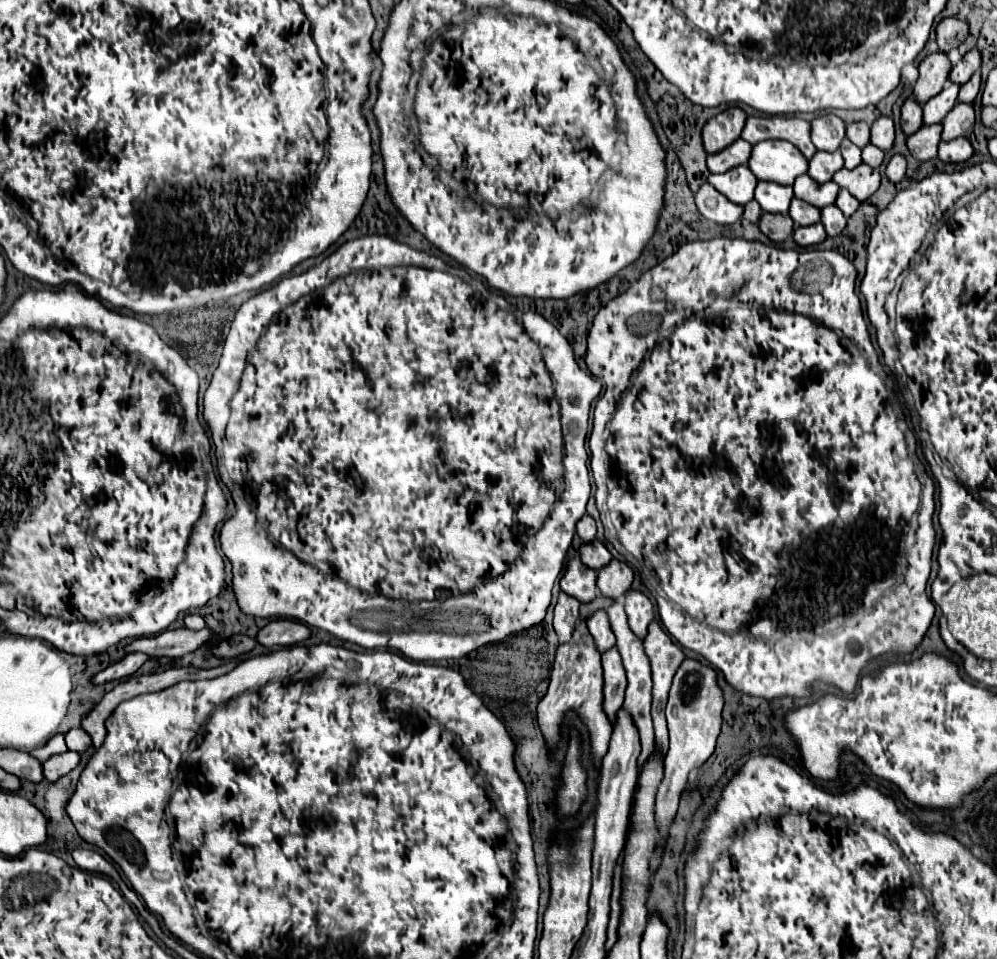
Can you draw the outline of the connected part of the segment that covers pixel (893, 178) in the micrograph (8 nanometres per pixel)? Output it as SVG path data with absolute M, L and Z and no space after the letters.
M900 154L892 156L892 160L890 160L888 166L886 166L886 176L888 176L888 180L890 180L890 182L900 182L900 180L904 178L904 174L906 174L906 160L904 160Z

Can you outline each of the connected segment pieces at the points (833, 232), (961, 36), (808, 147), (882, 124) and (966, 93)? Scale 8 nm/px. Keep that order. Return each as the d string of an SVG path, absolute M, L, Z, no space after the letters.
M830 204L830 206L820 210L820 222L824 224L828 236L838 236L844 230L844 226L846 226L844 214L834 204Z
M946 18L936 26L936 44L940 52L958 48L968 36L968 24L962 18Z
M750 116L742 130L742 138L750 144L758 144L768 138L780 138L792 142L808 160L816 154L816 148L810 140L810 124L802 118Z
M878 118L870 126L870 144L888 152L894 144L894 122L892 118Z
M976 72L964 86L960 86L960 94L958 94L958 102L972 102L976 98L980 90L980 72Z

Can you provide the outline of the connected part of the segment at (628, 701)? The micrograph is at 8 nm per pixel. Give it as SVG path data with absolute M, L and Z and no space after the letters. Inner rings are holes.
M616 600L616 602L606 610L606 614L608 614L608 618L610 618L610 626L612 626L614 636L616 636L616 648L618 648L618 654L620 654L620 658L622 658L622 666L624 666L626 678L628 678L628 688L626 688L626 698L624 698L624 706L622 706L622 708L630 714L634 726L638 728L638 734L640 734L642 752L640 752L640 756L638 756L638 770L642 770L642 762L646 762L646 754L650 754L650 750L654 750L654 730L652 730L652 718L650 718L650 702L652 702L652 696L650 696L650 690L652 690L650 664L648 664L646 654L644 654L642 640L636 638L636 636L632 634L632 630L628 628L622 600Z

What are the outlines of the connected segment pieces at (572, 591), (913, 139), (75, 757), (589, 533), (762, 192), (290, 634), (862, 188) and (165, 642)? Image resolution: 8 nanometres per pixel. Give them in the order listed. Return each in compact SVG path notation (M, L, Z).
M578 558L570 560L562 580L560 580L560 590L564 594L574 596L580 604L592 602L596 598L596 572L582 566Z
M940 124L922 126L916 134L908 136L906 146L908 146L910 154L912 154L918 162L932 160L932 158L936 158L936 154L938 154L940 134L942 134L942 126L940 126Z
M64 752L64 754L58 754L58 756L52 756L48 758L44 764L42 764L42 772L44 772L44 778L48 782L56 782L58 778L66 776L70 770L74 770L80 762L80 754L78 752Z
M584 516L580 522L578 522L578 536L582 538L584 544L590 544L592 540L596 540L596 524L590 516Z
M758 182L754 194L754 200L760 204L762 212L772 214L788 214L792 198L794 198L792 186L782 186L774 182Z
M272 620L264 628L258 630L256 642L266 646L266 648L282 648L282 646L292 646L300 644L310 636L308 628L300 622L294 620Z
M860 164L852 170L838 170L832 178L840 188L846 188L850 194L854 194L854 198L858 198L860 202L868 200L880 186L880 172L866 166L866 164Z
M176 628L176 630L166 630L150 638L136 638L124 650L128 654L144 652L150 658L164 658L164 656L182 658L184 654L194 652L196 648L204 646L210 640L212 640L212 632L208 628L202 628L198 632L188 630L188 628Z

